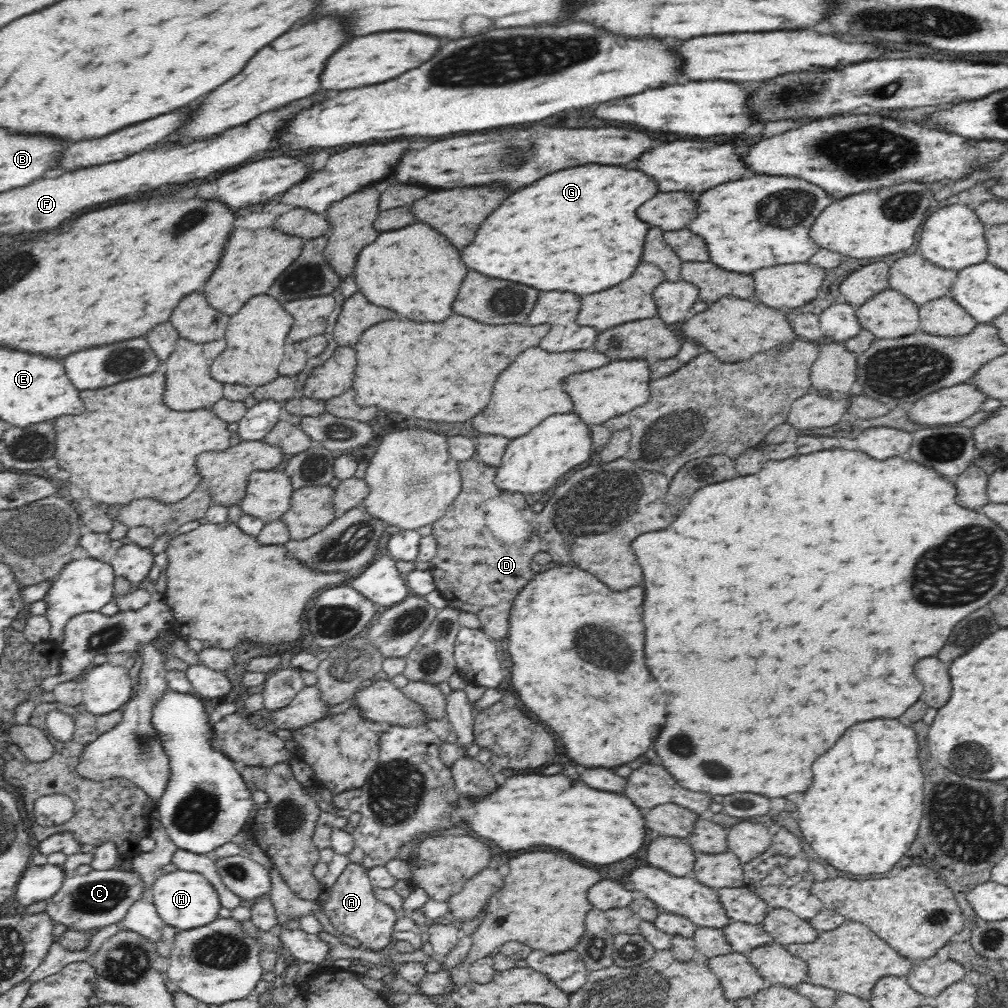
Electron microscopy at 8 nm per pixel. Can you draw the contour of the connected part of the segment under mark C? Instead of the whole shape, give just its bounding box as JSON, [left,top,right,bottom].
[45,869,150,931]

